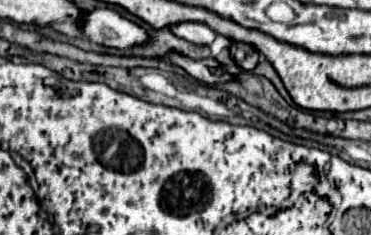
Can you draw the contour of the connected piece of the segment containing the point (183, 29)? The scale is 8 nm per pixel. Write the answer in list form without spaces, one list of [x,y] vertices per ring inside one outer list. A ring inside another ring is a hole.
[[[184,21],[184,23],[176,23],[170,27],[170,31],[180,37],[180,39],[186,39],[190,43],[196,43],[196,45],[210,45],[216,37],[216,33],[204,25],[204,23],[196,23],[196,21]]]

